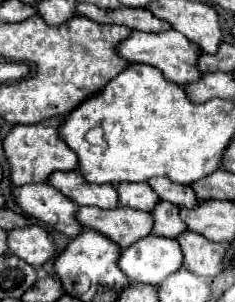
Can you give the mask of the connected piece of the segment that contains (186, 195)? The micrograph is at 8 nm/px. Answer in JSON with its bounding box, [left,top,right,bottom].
[148,179,198,207]

